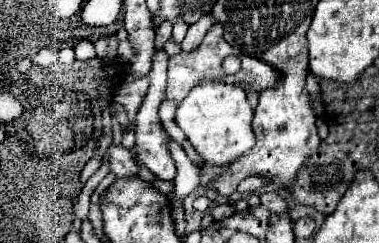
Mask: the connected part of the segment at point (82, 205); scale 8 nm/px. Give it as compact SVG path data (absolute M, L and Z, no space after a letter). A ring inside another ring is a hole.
M106 155L103 157L103 160L101 162L101 168L99 168L99 170L95 174L93 174L91 178L89 178L89 180L82 188L80 195L74 201L72 207L74 218L83 220L88 216L91 195L99 185L99 182L101 182L108 173L110 173L109 156Z

